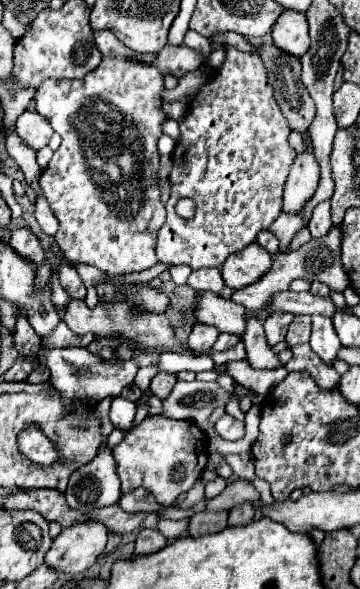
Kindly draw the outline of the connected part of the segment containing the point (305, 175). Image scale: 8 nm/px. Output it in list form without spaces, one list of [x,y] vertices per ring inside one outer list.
[[[304,142],[304,150],[296,152],[296,158],[290,166],[290,174],[284,184],[284,212],[298,212],[302,204],[316,192],[320,180],[318,162],[314,158],[314,150],[308,142]]]

